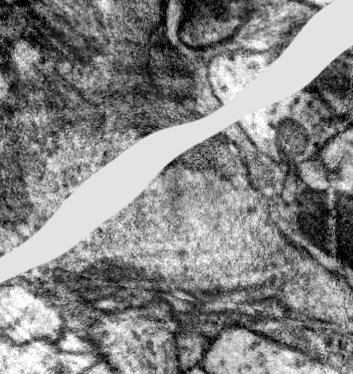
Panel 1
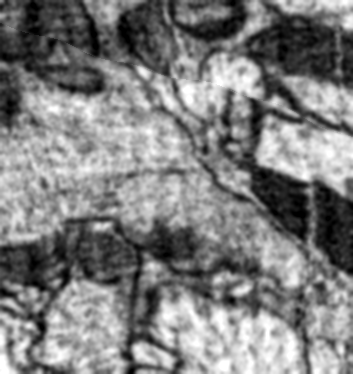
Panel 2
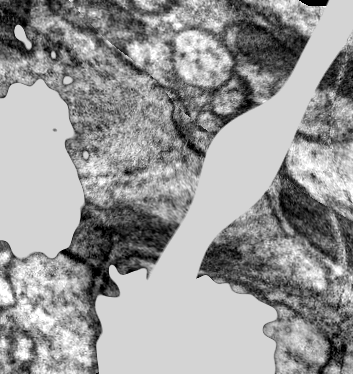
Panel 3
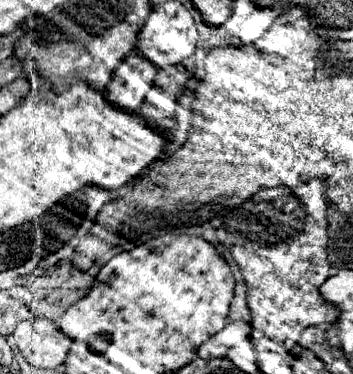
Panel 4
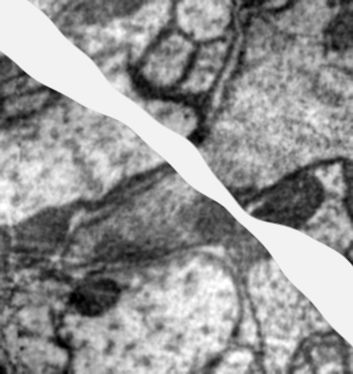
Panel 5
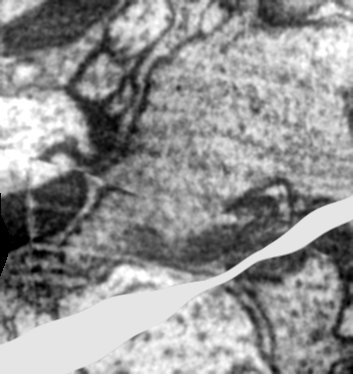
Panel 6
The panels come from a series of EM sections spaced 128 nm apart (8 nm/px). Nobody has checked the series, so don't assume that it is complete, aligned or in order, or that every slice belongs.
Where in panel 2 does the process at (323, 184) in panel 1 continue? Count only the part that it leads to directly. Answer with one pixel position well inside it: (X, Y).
(241, 117)

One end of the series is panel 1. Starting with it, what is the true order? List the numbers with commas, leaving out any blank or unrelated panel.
1, 2, 3, 6, 4, 5

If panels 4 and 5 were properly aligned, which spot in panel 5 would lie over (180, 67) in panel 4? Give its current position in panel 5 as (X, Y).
(201, 50)

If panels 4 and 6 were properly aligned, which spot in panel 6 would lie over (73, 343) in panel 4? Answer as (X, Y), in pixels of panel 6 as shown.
(97, 372)

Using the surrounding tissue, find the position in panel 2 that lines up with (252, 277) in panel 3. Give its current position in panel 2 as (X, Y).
(229, 267)

